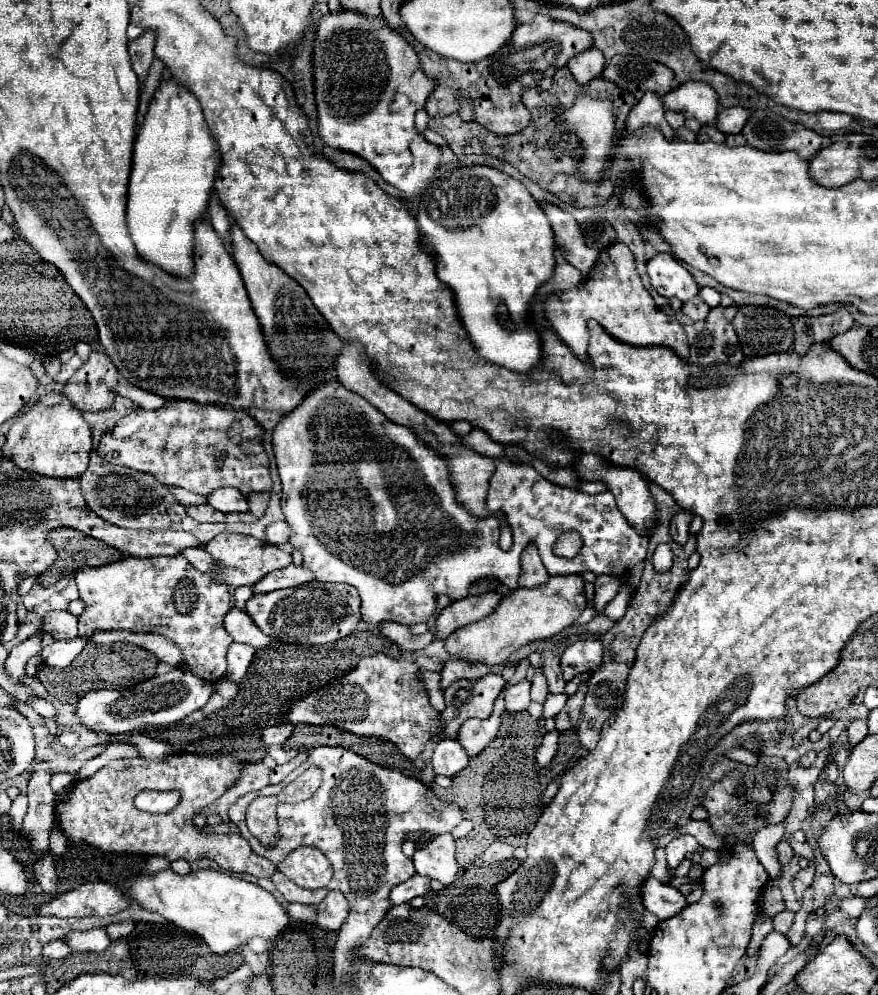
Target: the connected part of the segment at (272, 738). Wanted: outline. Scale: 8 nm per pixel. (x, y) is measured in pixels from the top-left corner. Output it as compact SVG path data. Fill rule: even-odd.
M272 725L262 731L262 739L266 745L282 745L294 731L294 725Z

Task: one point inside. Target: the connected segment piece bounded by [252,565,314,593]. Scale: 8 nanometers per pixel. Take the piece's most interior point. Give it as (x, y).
(292, 576)

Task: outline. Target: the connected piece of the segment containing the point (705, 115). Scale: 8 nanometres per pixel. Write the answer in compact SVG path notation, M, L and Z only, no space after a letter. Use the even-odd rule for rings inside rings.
M686 81L662 97L664 107L684 117L712 123L718 117L718 95L706 81Z

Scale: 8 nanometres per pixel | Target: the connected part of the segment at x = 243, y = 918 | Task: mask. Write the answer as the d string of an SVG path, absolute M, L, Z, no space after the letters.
M164 869L154 875L138 873L132 877L128 899L142 909L162 915L180 929L200 935L218 955L242 947L252 937L274 939L290 925L288 913L272 893L260 885L212 869L198 869L188 875L178 875L172 869Z

